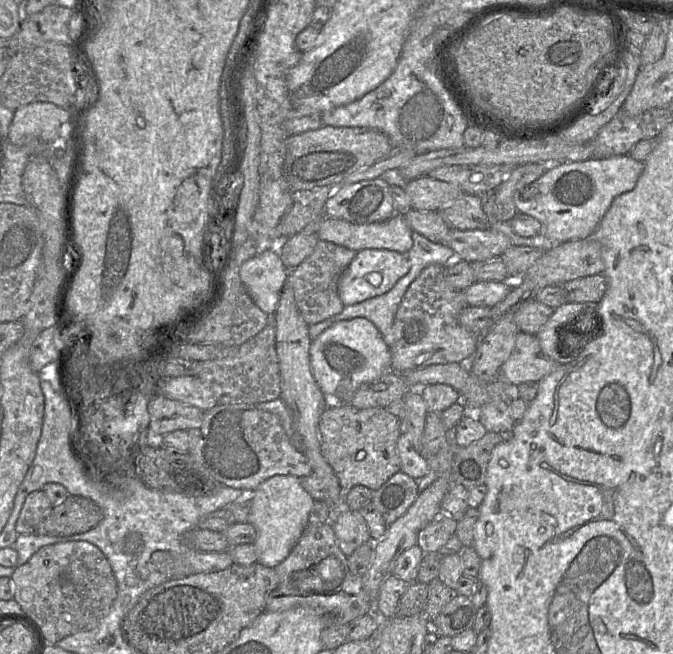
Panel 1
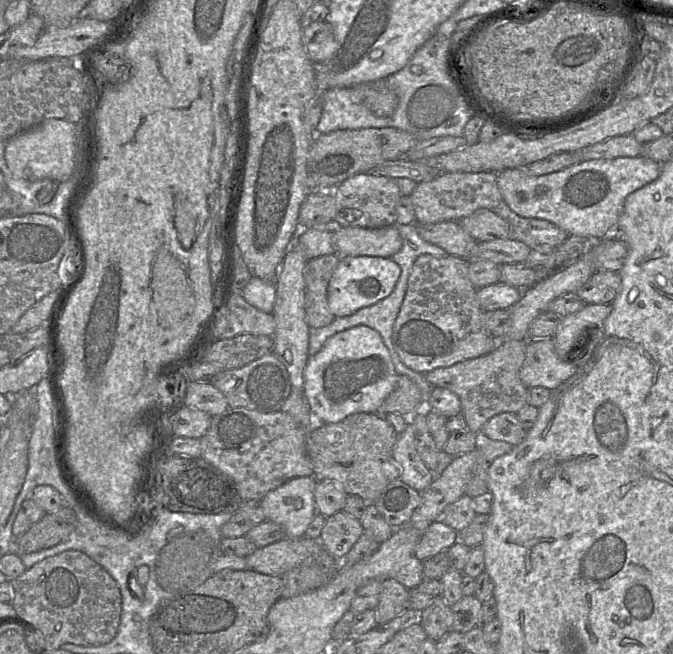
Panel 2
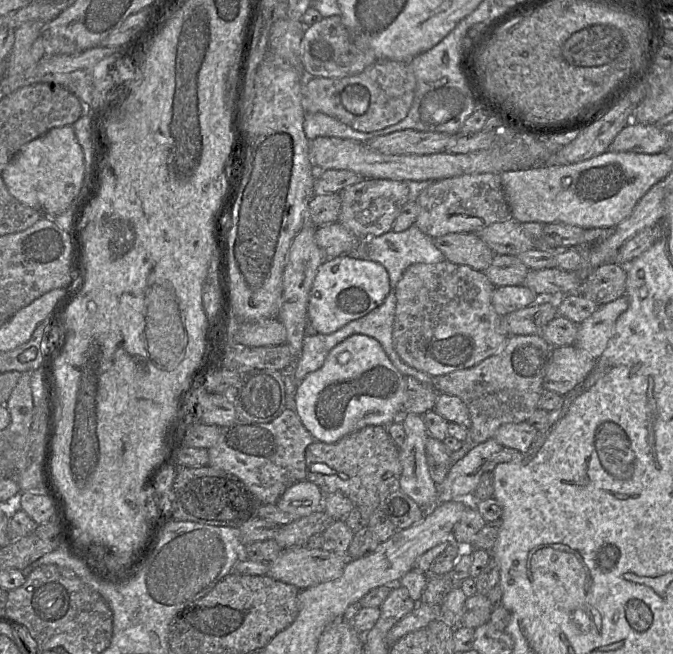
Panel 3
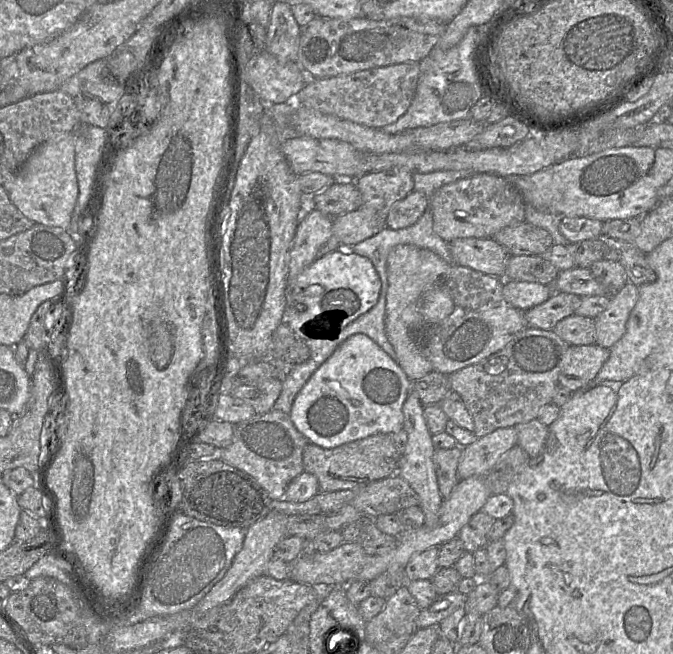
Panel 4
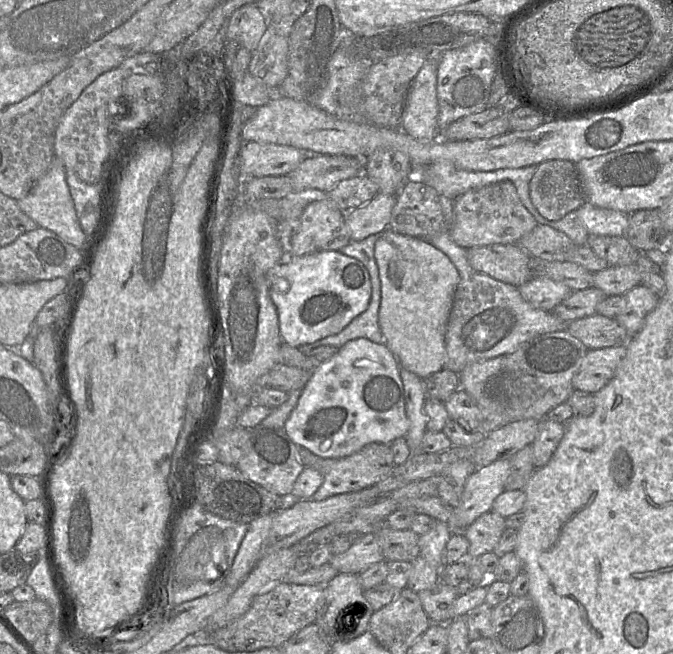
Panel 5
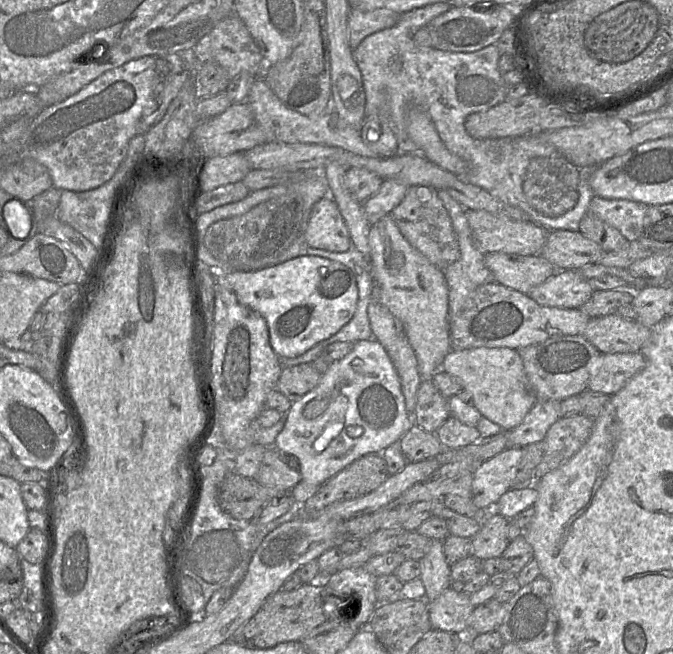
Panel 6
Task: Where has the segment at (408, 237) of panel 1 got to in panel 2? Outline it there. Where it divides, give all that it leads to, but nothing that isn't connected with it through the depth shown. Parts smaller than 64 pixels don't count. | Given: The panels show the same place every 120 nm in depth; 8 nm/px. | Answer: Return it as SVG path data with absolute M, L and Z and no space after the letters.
M397 225L381 228L332 227L332 241L339 256L387 258L402 247Z

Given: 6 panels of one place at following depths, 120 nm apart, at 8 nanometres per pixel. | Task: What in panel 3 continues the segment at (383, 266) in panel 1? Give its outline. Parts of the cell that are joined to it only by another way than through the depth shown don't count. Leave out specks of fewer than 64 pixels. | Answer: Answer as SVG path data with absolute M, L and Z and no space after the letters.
M351 254L329 258L318 268L309 293L308 322L319 334L332 333L378 307L389 291L389 275L380 263Z

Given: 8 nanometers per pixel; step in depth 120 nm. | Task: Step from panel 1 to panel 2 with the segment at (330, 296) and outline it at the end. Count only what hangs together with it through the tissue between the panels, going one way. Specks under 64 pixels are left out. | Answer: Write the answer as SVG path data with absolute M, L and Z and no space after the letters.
M337 253L308 260L304 268L306 321L311 328L329 325L335 316L328 306L327 289L341 256Z

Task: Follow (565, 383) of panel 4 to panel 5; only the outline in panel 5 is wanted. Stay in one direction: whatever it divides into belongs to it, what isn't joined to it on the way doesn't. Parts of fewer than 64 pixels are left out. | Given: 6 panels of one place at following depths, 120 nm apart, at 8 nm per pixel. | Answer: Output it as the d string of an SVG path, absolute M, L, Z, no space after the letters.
M625 345L589 349L572 379L573 388L592 394L601 390L614 377L616 368L626 352Z

